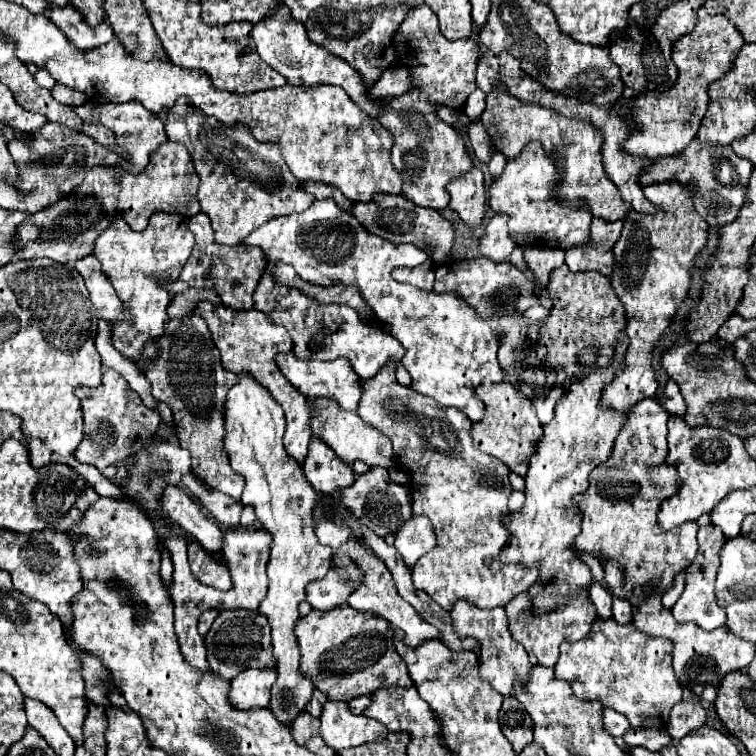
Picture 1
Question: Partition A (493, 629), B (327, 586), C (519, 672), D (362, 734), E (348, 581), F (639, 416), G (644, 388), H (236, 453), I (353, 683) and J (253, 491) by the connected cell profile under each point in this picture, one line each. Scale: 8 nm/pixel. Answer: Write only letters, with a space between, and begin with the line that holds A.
A C
B E
D
F
G
H J
I

